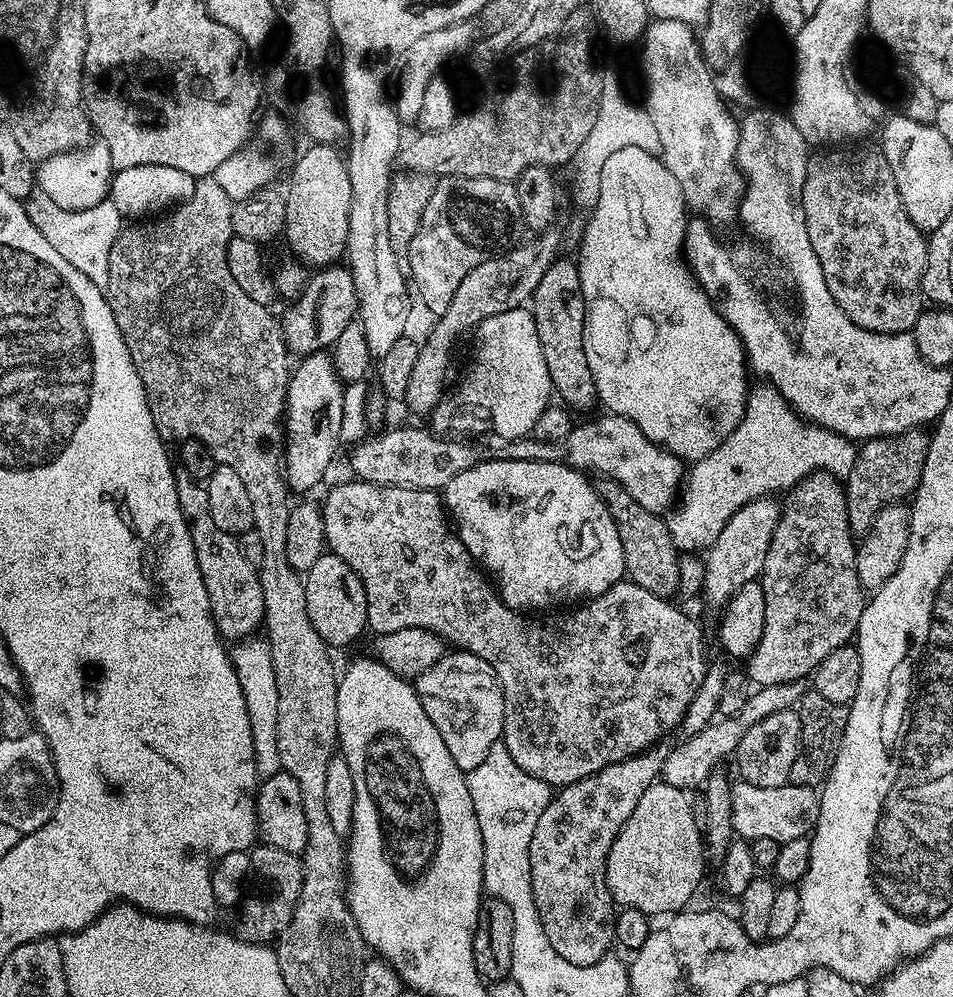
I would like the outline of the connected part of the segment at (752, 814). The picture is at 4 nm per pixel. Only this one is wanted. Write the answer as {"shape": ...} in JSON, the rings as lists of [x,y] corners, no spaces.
{"shape":[[[743,782],[732,785],[732,830],[737,837],[751,842],[758,838],[774,838],[774,842],[785,844],[799,836],[808,836],[815,829],[820,816],[820,797],[815,787],[786,783],[782,786],[754,786]]]}

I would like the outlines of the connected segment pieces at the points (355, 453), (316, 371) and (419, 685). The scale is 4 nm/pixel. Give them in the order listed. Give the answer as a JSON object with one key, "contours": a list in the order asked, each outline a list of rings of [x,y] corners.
{"contours":[[[[396,428],[393,432],[374,436],[361,440],[351,449],[351,475],[366,484],[442,490],[462,470],[473,468],[482,456],[472,444],[463,444],[460,440],[439,440],[420,428]]],[[[321,350],[318,352],[311,352],[309,356],[303,357],[299,363],[300,365],[298,365],[297,368],[295,365],[295,367],[291,369],[288,377],[288,393],[284,399],[285,409],[282,417],[282,428],[286,433],[286,440],[288,436],[288,442],[285,444],[285,446],[283,443],[282,446],[282,472],[286,477],[286,483],[289,489],[291,489],[293,493],[310,491],[311,488],[323,478],[324,471],[331,466],[332,459],[334,459],[336,456],[336,447],[341,447],[342,441],[340,435],[342,434],[342,394],[344,393],[345,386],[345,383],[343,380],[341,380],[340,375],[336,373],[336,363],[332,361],[332,357],[327,351]]],[[[452,650],[416,677],[414,687],[456,765],[464,773],[482,766],[490,746],[501,743],[504,734],[504,692],[489,664],[469,652]]]]}

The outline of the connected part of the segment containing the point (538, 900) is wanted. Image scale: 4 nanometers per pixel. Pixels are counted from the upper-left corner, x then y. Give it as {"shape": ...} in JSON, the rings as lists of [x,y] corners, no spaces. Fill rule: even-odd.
{"shape":[[[653,746],[617,764],[608,764],[578,782],[563,785],[553,795],[546,810],[542,810],[538,826],[534,826],[534,838],[530,838],[530,882],[534,886],[534,902],[538,906],[546,938],[550,938],[550,946],[554,946],[557,954],[574,966],[596,964],[603,956],[609,955],[611,948],[608,947],[613,947],[618,908],[606,882],[610,846],[626,818],[634,814],[638,798],[642,798],[642,794],[646,794],[649,786],[661,775],[668,751],[667,747]]]}

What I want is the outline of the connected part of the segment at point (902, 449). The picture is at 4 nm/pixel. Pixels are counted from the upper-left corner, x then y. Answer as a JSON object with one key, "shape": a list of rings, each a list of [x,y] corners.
{"shape":[[[913,430],[903,432],[901,436],[879,436],[877,440],[867,440],[859,445],[854,466],[843,481],[853,533],[869,532],[874,518],[887,504],[907,501],[915,493],[922,478],[929,439],[927,431]]]}

